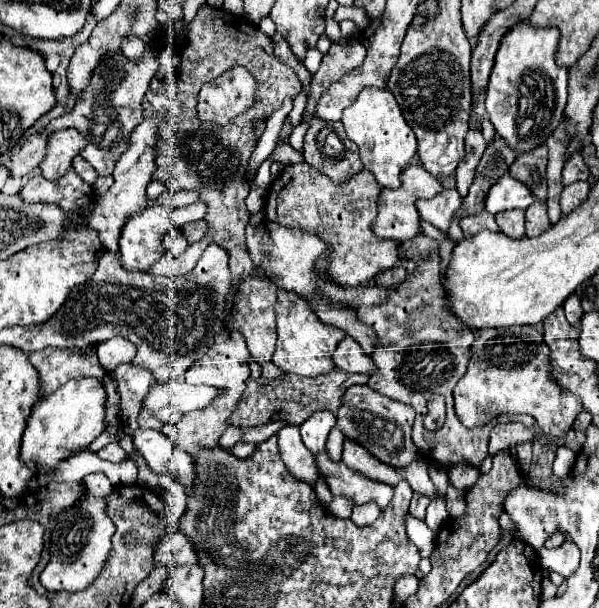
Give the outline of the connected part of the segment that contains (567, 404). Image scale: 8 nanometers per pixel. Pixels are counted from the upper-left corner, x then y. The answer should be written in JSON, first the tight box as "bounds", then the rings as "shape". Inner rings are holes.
{"bounds":[454,325,582,435],"shape":[[[532,325],[510,329],[476,329],[474,345],[470,347],[470,363],[466,375],[456,383],[454,401],[456,415],[464,427],[482,427],[498,415],[532,415],[546,435],[564,435],[578,413],[582,411],[580,397],[556,385],[552,377],[542,333]]]}

